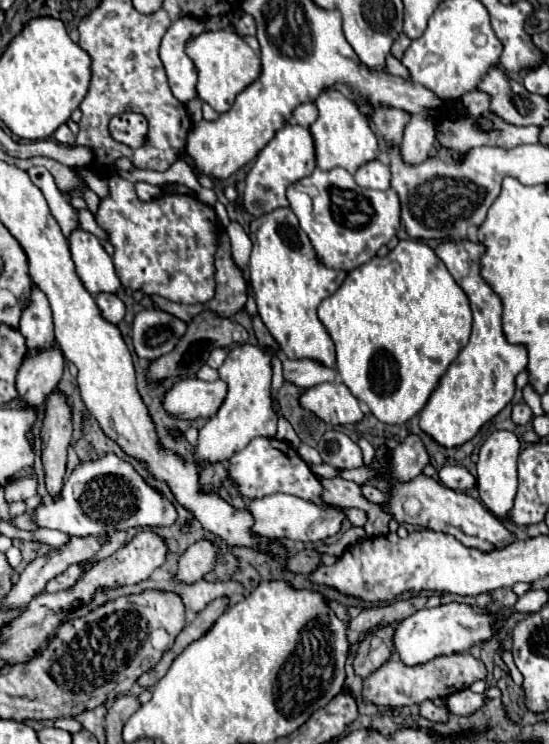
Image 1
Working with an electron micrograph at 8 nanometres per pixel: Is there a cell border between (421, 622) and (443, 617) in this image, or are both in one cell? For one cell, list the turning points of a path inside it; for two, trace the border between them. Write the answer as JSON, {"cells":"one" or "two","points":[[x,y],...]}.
{"cells":"one","points":[[432,617]]}

